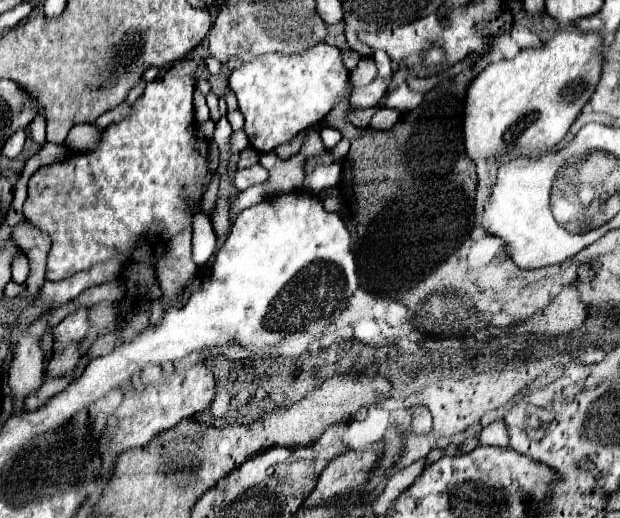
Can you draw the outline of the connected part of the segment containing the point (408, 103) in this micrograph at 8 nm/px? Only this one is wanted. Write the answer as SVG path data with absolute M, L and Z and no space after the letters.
M402 83L402 85L398 85L398 87L388 95L388 99L384 99L384 105L386 105L386 107L394 107L394 109L398 109L398 111L410 111L410 109L416 109L416 107L420 105L422 97L424 97L422 93L414 93L414 91L408 89L406 83Z

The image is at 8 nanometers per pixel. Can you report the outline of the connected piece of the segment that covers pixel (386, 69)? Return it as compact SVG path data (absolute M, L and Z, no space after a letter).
M376 51L374 59L378 63L378 77L388 77L392 73L392 69L390 69L390 57L384 51Z

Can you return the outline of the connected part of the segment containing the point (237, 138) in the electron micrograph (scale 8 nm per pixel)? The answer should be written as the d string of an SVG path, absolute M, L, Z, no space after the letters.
M234 131L232 141L230 141L230 149L232 149L232 153L240 153L240 151L244 151L246 147L250 147L250 141L248 141L246 133L244 133L244 131Z

